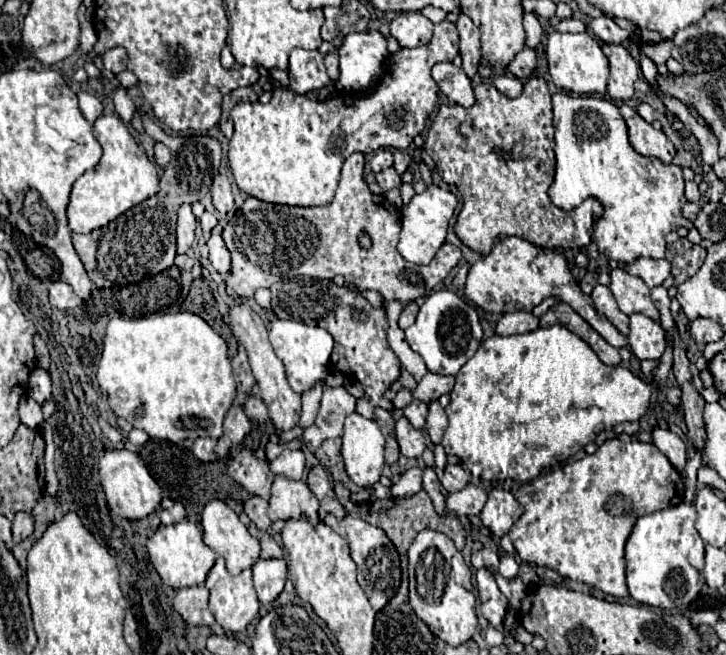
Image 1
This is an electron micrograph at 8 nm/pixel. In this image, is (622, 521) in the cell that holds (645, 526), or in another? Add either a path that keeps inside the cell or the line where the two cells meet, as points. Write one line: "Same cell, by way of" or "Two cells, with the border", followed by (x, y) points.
Two cells, with the border (626, 563), (626, 541), (628, 541), (636, 521), (644, 515), (657, 513), (662, 511), (662, 509), (678, 504)

